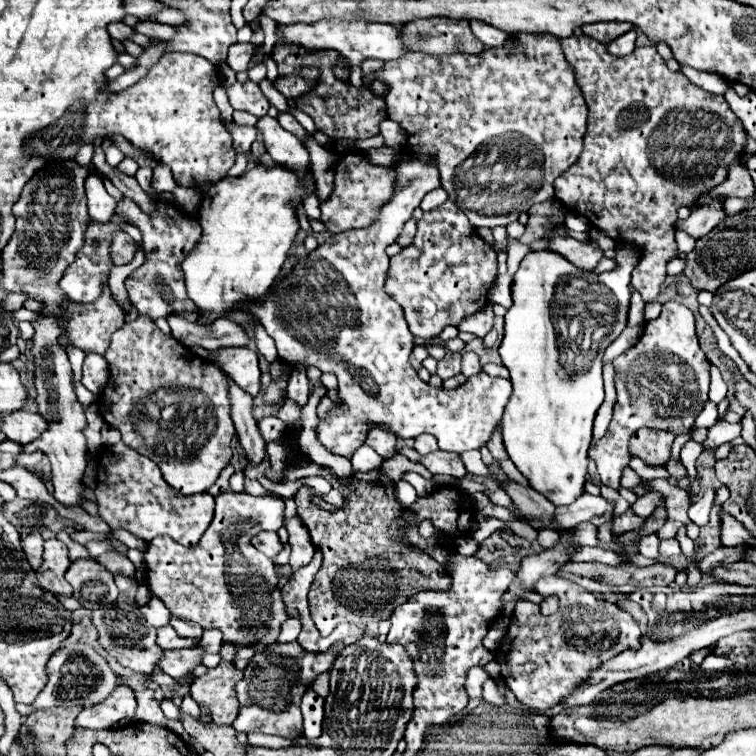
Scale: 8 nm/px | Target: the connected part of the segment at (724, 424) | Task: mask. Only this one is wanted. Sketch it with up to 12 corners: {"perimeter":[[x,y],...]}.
{"perimeter":[[720,419],[708,427],[702,441],[712,453],[720,445],[738,439],[742,423]]}

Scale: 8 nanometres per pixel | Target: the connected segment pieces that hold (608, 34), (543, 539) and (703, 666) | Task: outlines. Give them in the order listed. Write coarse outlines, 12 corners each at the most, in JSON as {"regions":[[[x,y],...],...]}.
{"regions":[[[596,23],[582,25],[582,33],[612,43],[630,31],[628,23]],[[551,529],[538,533],[537,543],[542,549],[554,547],[559,535]],[[714,653],[695,666],[698,671],[717,672],[734,669],[736,665]]]}

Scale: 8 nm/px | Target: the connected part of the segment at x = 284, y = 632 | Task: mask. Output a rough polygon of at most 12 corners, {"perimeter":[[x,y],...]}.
{"perimeter":[[288,619],[280,627],[280,643],[296,641],[302,631],[298,619]]}

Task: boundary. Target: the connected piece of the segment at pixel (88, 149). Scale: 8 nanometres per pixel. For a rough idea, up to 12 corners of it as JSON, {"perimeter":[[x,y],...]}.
{"perimeter":[[84,145],[76,155],[76,163],[88,167],[92,175],[102,173],[92,165],[92,145]]}

